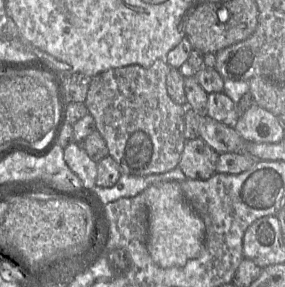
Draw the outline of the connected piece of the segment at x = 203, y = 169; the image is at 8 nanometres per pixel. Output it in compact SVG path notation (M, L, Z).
M200 137L186 141L179 168L187 179L208 180L216 171L219 154Z

